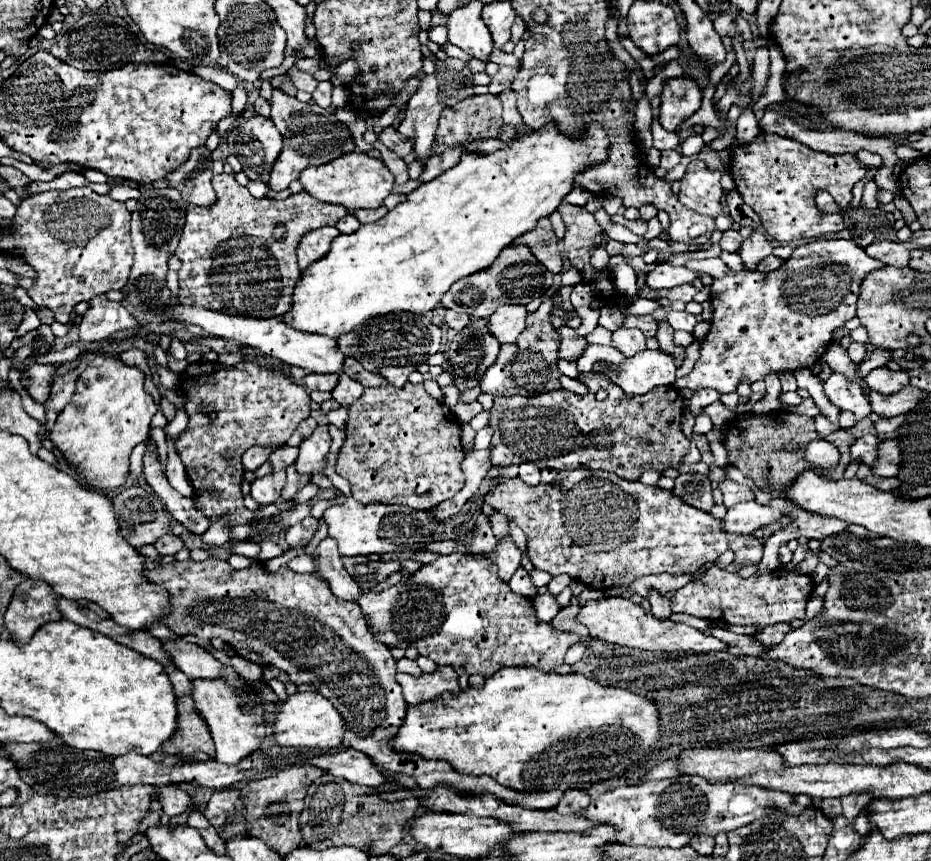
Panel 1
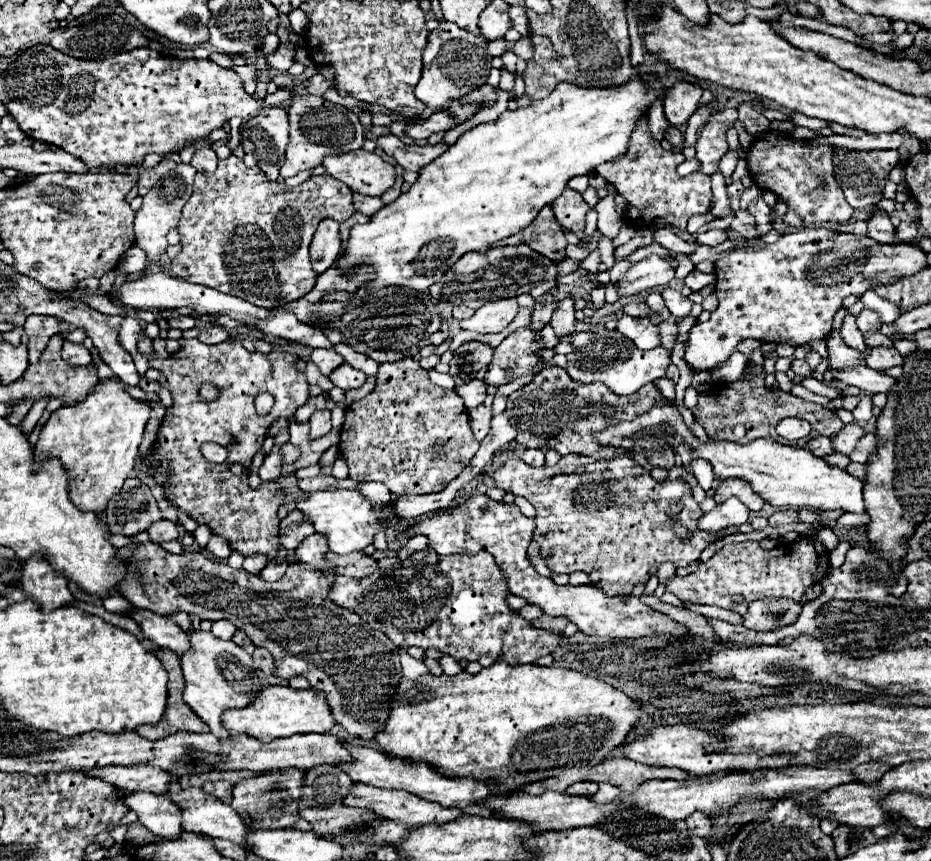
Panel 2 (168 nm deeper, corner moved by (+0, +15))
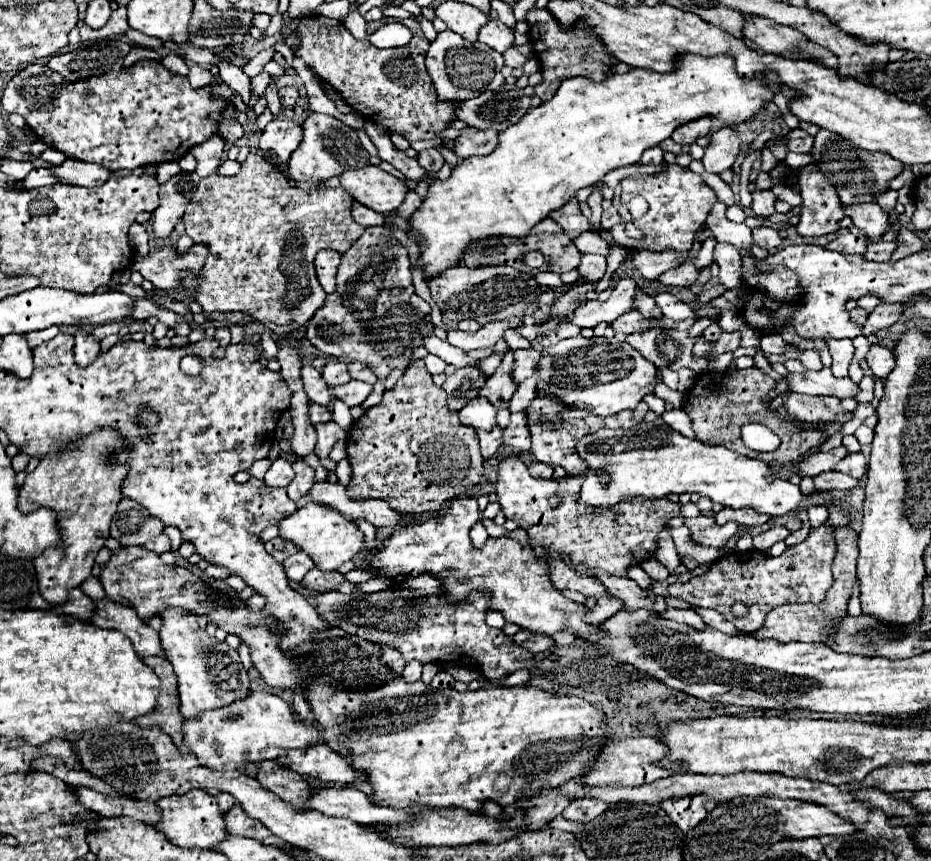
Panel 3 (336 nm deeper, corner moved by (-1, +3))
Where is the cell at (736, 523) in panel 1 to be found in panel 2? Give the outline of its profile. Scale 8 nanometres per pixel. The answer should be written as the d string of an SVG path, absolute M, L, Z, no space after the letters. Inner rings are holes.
M728 498L724 504L718 504L712 512L704 514L698 520L698 528L706 532L718 532L728 526L742 526L748 518L750 510L738 498Z

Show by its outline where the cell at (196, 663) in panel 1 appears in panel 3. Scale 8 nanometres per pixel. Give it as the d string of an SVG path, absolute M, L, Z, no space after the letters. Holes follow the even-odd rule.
M107 598L99 600L95 602L95 616L91 618L91 622L101 628L111 628L127 636L133 642L133 648L141 658L161 656L165 652L159 640L159 632L153 630L149 624L145 624L137 616L137 612L129 606L113 604Z

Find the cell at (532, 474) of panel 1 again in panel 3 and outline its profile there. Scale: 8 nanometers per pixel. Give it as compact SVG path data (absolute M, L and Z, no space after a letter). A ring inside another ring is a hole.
M535 462L529 466L529 472L535 476L535 478L551 478L553 474L553 468L549 464L543 464L543 462Z

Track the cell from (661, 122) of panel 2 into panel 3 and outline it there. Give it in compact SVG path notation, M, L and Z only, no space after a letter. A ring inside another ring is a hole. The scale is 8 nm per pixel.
M653 146L653 148L647 148L641 156L641 164L661 164L663 162L663 150L659 146Z

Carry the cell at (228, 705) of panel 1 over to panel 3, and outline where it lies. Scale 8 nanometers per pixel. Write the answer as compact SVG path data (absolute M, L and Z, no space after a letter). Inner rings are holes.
M167 608L161 618L163 628L159 634L165 646L165 658L173 664L177 674L181 714L187 720L203 714L205 710L217 710L243 700L249 694L249 676L237 650L233 650L227 642L217 642L215 636L209 636L205 630L201 630L197 618L191 612L181 612L181 608Z

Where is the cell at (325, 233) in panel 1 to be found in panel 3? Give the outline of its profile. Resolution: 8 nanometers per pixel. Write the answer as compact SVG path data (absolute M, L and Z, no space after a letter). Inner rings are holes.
M319 250L315 256L315 270L317 270L317 278L323 286L325 292L333 292L335 290L335 274L337 274L337 266L341 262L341 254L337 250Z

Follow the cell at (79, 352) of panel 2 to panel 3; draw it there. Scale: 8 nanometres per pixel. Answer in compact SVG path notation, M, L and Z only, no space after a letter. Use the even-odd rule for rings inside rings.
M77 330L75 332L73 352L75 352L75 364L81 366L81 368L85 368L85 366L89 366L97 358L97 354L99 354L99 342L89 332Z

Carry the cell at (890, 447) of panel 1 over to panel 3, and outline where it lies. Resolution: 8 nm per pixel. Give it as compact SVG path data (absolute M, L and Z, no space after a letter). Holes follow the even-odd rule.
M853 452L845 460L841 460L837 466L833 466L833 470L861 480L865 476L865 470L867 470L867 458L861 452Z

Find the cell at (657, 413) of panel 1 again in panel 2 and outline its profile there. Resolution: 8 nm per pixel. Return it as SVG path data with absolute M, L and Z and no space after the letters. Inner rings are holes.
M550 366L534 376L534 382L520 388L516 396L510 398L510 408L506 408L506 414L512 422L512 426L518 430L518 442L528 448L540 448L540 450L556 450L562 456L566 454L584 454L592 458L612 458L626 454L642 468L666 468L670 470L674 466L674 452L626 452L622 448L602 448L594 442L594 434L604 430L608 422L620 422L620 420L632 420L644 412L648 412L656 404L656 396L660 396L658 388L654 384L646 384L640 388L640 392L632 396L616 396L610 392L604 384L592 382L592 384L580 384L574 382L564 368Z

